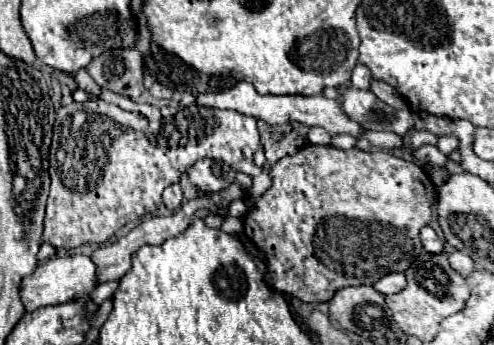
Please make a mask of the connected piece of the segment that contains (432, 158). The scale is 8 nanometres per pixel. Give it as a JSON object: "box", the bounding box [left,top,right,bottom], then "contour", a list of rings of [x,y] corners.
{"box":[412,145,448,167],"contour":[[[422,145],[422,147],[418,147],[418,149],[412,151],[412,157],[416,159],[418,165],[432,165],[432,167],[434,165],[444,167],[444,163],[448,159],[444,153],[438,151],[436,145]]]}

